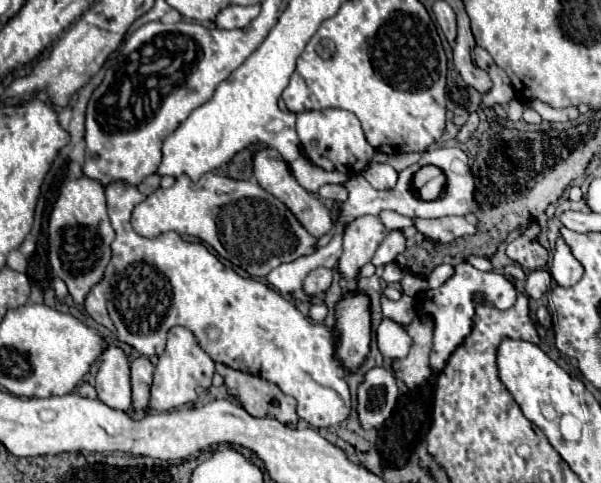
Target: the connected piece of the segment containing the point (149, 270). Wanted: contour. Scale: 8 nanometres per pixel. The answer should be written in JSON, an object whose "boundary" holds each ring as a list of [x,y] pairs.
{"boundary":[[[113,182],[105,188],[105,194],[109,218],[117,238],[111,244],[113,258],[105,270],[105,278],[99,282],[99,286],[95,286],[95,290],[91,290],[85,300],[85,310],[97,324],[103,324],[109,330],[113,324],[121,342],[133,346],[137,352],[149,358],[155,354],[159,356],[165,350],[165,336],[169,328],[185,326],[197,336],[203,350],[215,362],[265,378],[277,384],[285,394],[291,394],[297,400],[299,418],[309,422],[313,428],[335,426],[347,418],[351,398],[349,386],[345,382],[345,368],[341,360],[335,358],[337,336],[333,328],[311,322],[267,284],[253,278],[241,278],[233,270],[225,268],[217,256],[213,256],[199,242],[187,242],[177,232],[165,232],[157,238],[139,236],[131,226],[131,214],[133,208],[147,196],[141,194],[135,186]]]}

